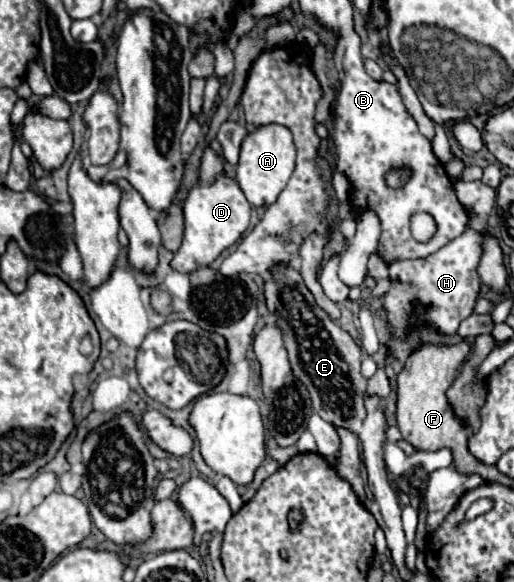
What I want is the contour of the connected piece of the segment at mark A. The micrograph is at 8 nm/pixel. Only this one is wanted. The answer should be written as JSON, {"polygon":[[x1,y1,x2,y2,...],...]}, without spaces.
{"polygon":[[266,124,250,132,242,142,240,160,236,166,236,180,246,200,252,206,270,206,278,198,278,192,282,192,282,188,286,186,288,178,292,176,294,158,296,158,296,148,292,142,292,134,286,126]]}

